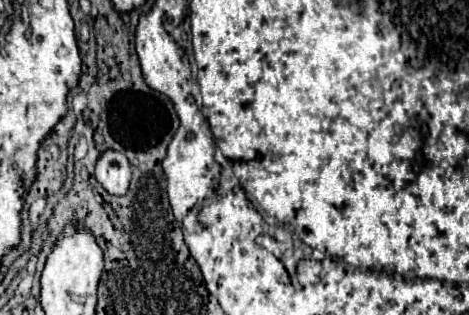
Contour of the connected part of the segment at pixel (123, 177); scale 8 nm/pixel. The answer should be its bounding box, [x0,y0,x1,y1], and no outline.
[96,151,132,195]

